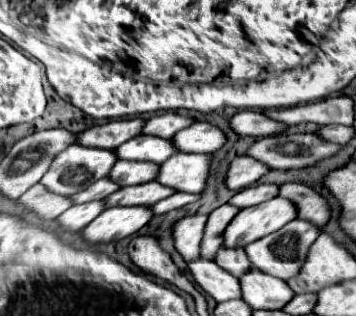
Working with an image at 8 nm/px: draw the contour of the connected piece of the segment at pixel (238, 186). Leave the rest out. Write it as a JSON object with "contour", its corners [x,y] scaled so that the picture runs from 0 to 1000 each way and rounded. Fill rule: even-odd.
{"contour":[[[674,494],[652,513],[640,557],[635,557],[635,589],[646,601],[685,601],[708,582],[719,582],[747,544],[758,544],[758,525],[725,513],[719,500],[702,494]]]}

